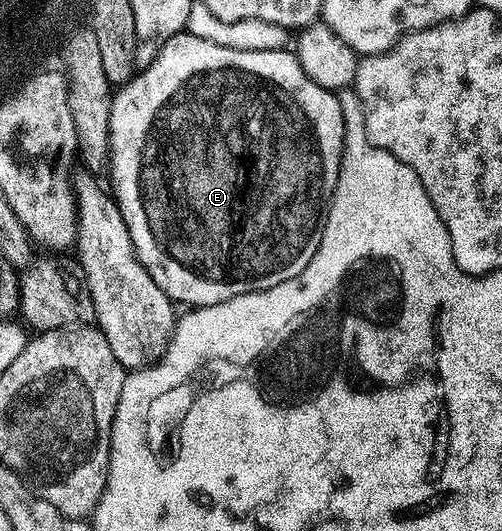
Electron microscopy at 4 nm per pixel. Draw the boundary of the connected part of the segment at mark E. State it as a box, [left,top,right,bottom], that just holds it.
[108,31,344,307]

